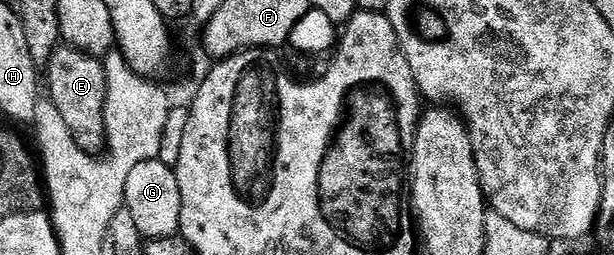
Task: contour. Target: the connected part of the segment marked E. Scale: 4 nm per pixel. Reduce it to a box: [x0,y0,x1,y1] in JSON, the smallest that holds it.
[48,45,108,153]

